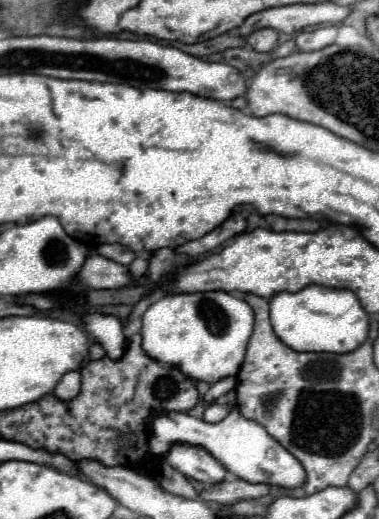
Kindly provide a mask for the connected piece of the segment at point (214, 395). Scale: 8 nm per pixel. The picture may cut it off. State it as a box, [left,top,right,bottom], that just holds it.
[204,377,236,403]

